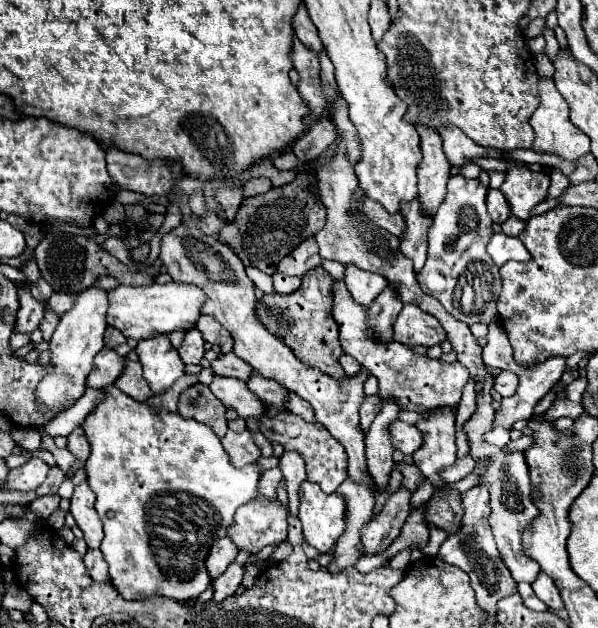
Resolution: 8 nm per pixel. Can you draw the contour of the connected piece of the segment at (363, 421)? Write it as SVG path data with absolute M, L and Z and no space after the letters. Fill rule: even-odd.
M374 394L374 396L364 396L364 400L362 400L362 404L360 404L360 426L364 428L364 430L368 430L370 428L370 424L372 424L372 420L376 418L376 414L380 412L380 396L378 394Z

